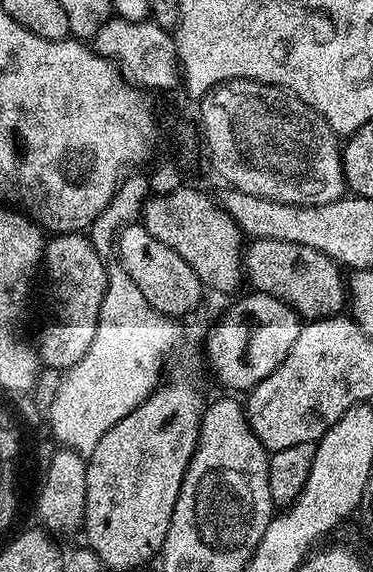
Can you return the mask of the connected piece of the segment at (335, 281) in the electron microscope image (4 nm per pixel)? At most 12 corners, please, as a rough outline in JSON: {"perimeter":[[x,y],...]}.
{"perimeter":[[252,239],[246,283],[307,322],[340,315],[344,269],[297,242]]}

